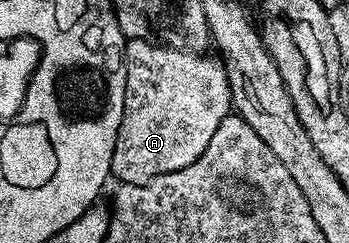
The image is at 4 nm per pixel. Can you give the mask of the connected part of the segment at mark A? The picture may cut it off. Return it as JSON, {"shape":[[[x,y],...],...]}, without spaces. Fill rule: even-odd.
{"shape":[[[128,39],[126,41],[125,65],[127,77],[124,86],[124,110],[123,121],[120,122],[119,133],[116,135],[115,149],[111,158],[111,176],[114,179],[124,180],[127,186],[135,184],[144,184],[148,180],[157,178],[161,174],[169,174],[170,171],[182,170],[189,166],[190,163],[196,162],[202,156],[202,152],[209,146],[210,138],[213,133],[211,128],[217,130],[215,124],[215,116],[211,116],[211,112],[207,112],[207,108],[226,108],[232,111],[231,104],[231,85],[227,76],[219,76],[219,72],[215,72],[215,68],[211,68],[211,64],[203,64],[206,55],[196,54],[194,51],[184,50],[182,47],[168,46],[163,44],[151,44],[150,39]]]}

